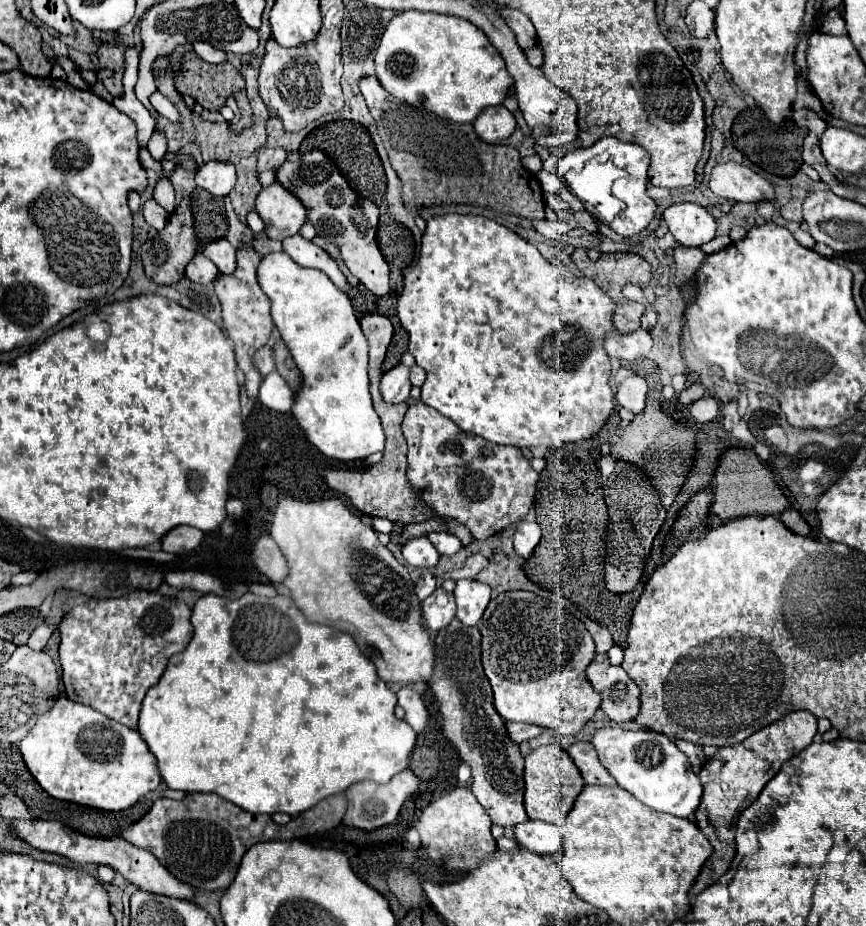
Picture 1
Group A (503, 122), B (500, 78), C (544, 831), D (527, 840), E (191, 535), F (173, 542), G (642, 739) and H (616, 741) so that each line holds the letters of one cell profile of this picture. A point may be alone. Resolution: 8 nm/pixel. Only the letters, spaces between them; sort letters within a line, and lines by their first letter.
A
B
C D
E F
G H

